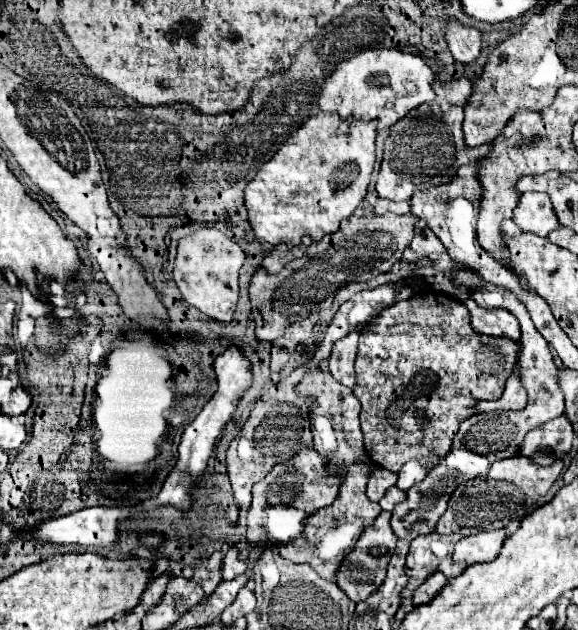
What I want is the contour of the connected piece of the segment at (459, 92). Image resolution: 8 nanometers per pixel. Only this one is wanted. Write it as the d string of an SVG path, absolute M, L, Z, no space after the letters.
M467 76L455 78L451 82L433 82L435 90L435 100L427 102L411 112L407 112L405 118L415 120L415 122L395 122L389 128L389 136L385 140L385 150L383 150L383 162L381 162L381 172L377 176L377 196L387 198L393 202L399 200L409 200L413 190L417 186L427 188L435 186L441 182L449 182L453 174L429 174L423 170L453 170L449 166L459 166L459 164L469 164L473 160L485 158L489 154L489 144L477 146L477 148L467 148L463 140L463 106L473 90L473 82Z

